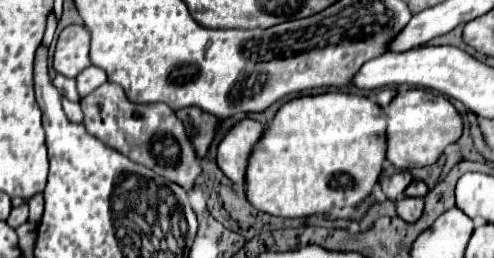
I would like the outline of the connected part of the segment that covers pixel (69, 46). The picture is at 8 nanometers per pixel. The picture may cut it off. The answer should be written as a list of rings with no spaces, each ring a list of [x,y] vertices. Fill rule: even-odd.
[[[83,25],[65,27],[55,47],[55,71],[65,77],[77,77],[89,65],[89,31]]]

